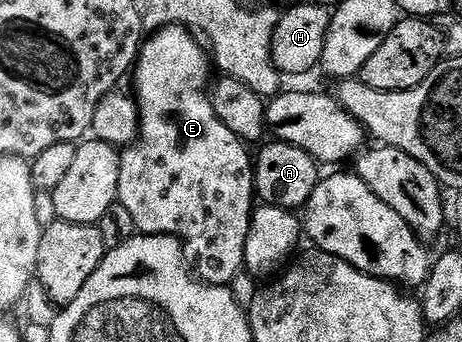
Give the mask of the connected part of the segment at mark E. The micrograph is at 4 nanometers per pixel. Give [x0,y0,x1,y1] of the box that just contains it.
[115,27,255,285]

